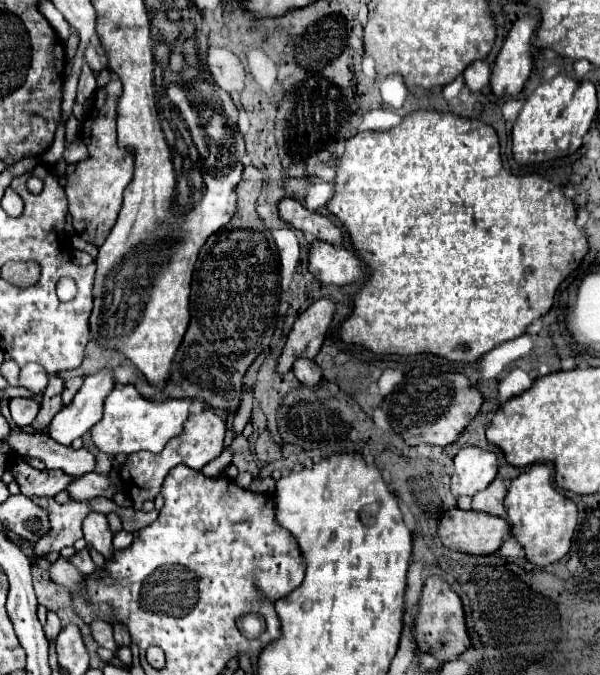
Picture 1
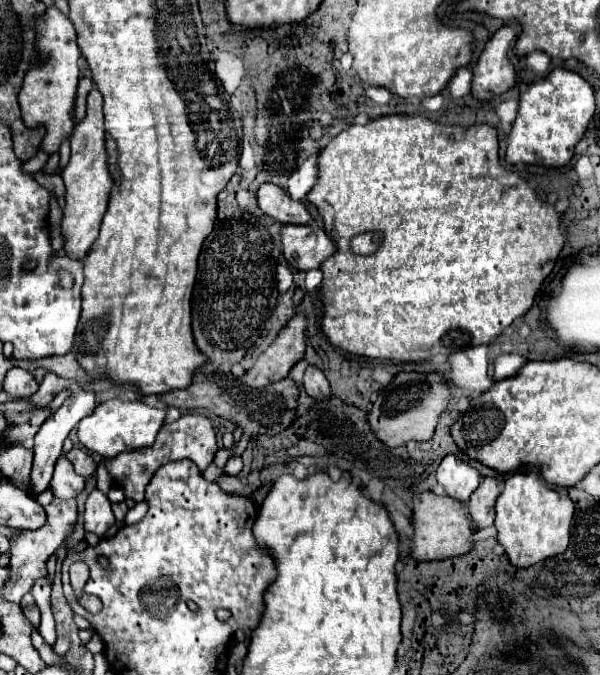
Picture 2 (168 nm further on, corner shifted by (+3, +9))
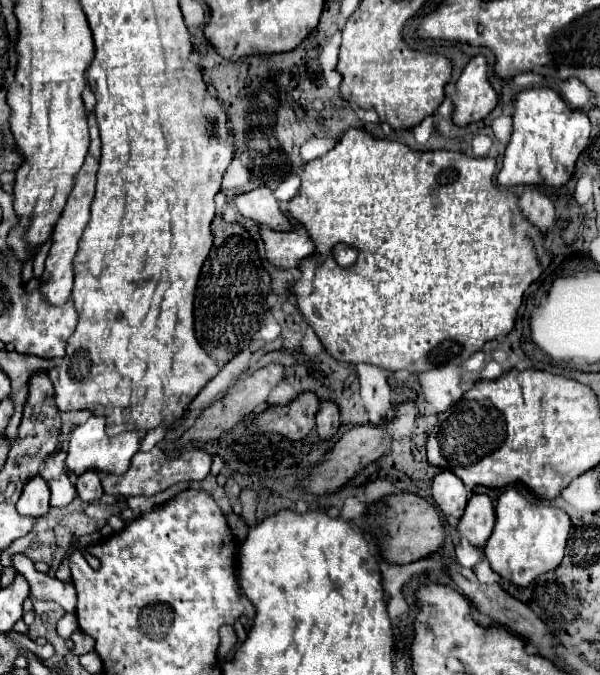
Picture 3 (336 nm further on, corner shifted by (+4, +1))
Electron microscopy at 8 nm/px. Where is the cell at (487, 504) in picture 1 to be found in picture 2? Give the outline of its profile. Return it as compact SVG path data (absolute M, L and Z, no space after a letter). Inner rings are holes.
M493 476L483 478L483 482L477 486L475 494L471 494L467 506L469 506L471 520L475 522L477 528L487 528L495 522L495 502L497 502L499 494L501 494L499 482Z

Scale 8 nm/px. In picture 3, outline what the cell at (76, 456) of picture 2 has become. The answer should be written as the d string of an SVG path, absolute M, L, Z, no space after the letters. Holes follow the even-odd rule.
M88 470L86 474L82 474L76 480L76 490L78 490L78 496L84 502L98 502L100 496L104 494L104 490L100 486L100 478L98 478L98 474L94 470Z

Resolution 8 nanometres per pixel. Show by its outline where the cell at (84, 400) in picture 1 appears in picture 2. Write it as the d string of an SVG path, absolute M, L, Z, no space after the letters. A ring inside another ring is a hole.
M73 390L73 394L61 404L61 408L57 412L53 412L45 424L39 428L39 432L35 434L35 460L33 460L33 470L31 470L31 490L29 494L35 496L43 490L49 488L49 482L51 482L51 476L53 476L53 466L57 462L57 458L61 456L61 450L63 450L63 442L65 438L69 436L69 432L79 424L79 420L83 420L85 416L93 414L93 410L97 408L97 396L95 392L89 392L89 390Z

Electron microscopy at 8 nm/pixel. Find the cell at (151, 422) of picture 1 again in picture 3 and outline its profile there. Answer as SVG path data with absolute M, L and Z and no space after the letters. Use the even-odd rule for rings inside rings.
M90 416L84 424L72 430L68 442L68 456L66 456L66 474L84 474L86 470L96 470L104 474L126 474L130 468L130 458L140 448L138 432L122 432L118 436L108 436L104 430L106 418Z

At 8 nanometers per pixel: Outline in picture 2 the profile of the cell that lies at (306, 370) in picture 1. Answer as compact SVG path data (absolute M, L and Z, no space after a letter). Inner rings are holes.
M309 364L303 374L303 386L305 386L307 394L315 400L327 400L331 396L331 388L329 388L325 374L313 364Z

